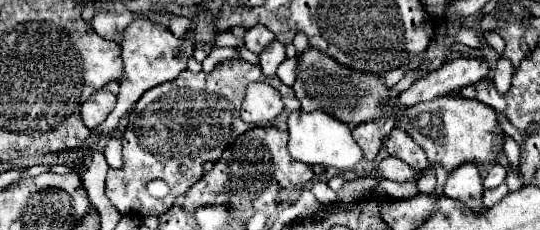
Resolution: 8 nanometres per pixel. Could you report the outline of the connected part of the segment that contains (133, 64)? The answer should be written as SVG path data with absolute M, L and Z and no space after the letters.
M135 18L127 30L123 32L123 42L121 42L121 50L123 50L123 62L125 62L125 78L119 82L121 92L117 98L117 106L115 110L95 128L95 132L99 136L113 136L113 132L119 126L121 116L151 88L163 84L163 82L171 82L175 80L185 68L187 68L187 60L193 56L193 42L185 40L185 38L175 38L165 26L161 24L153 24L147 18Z

